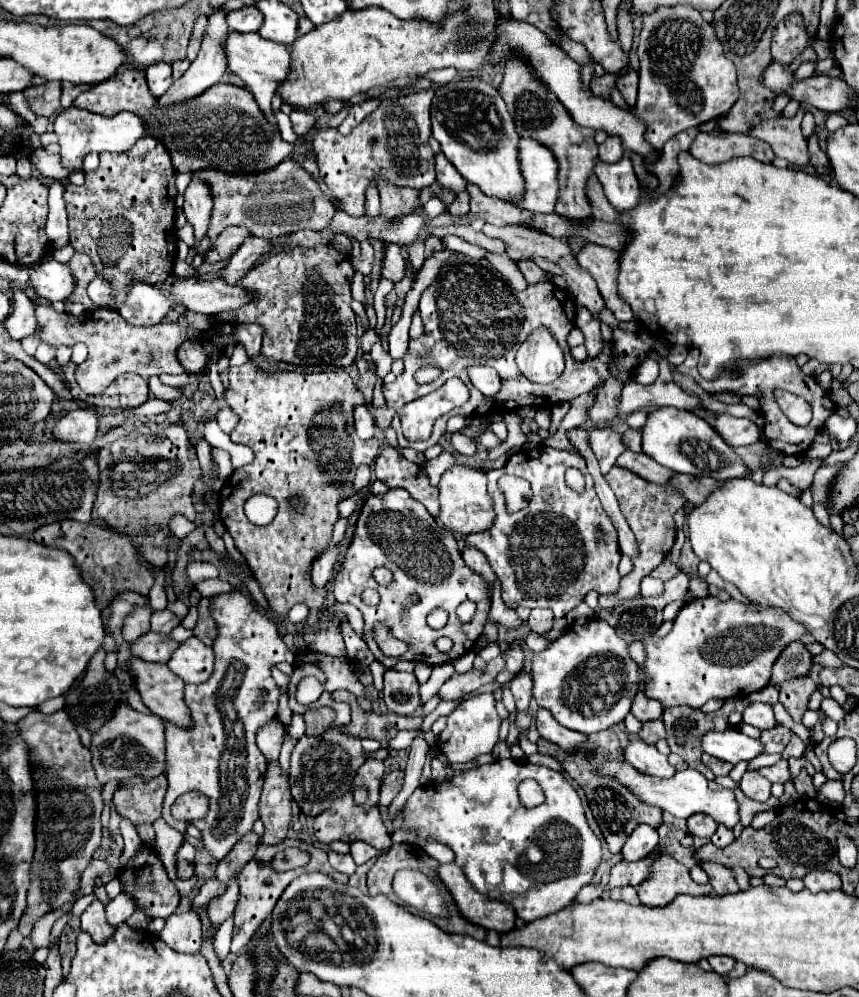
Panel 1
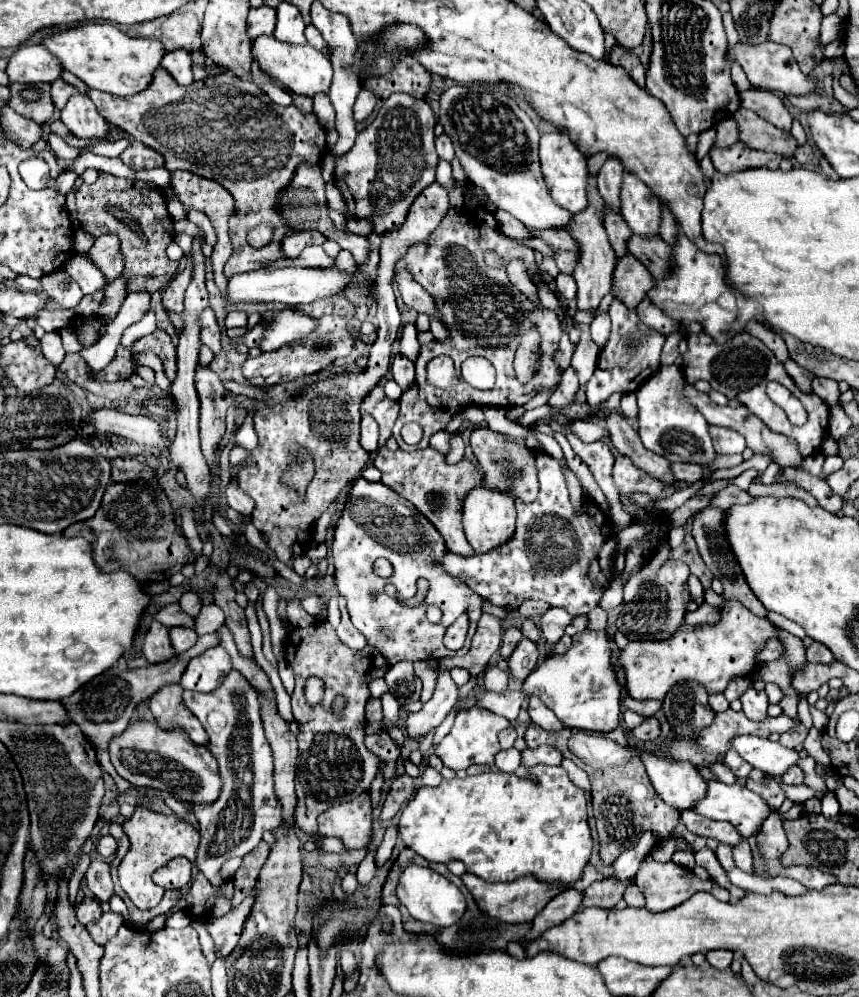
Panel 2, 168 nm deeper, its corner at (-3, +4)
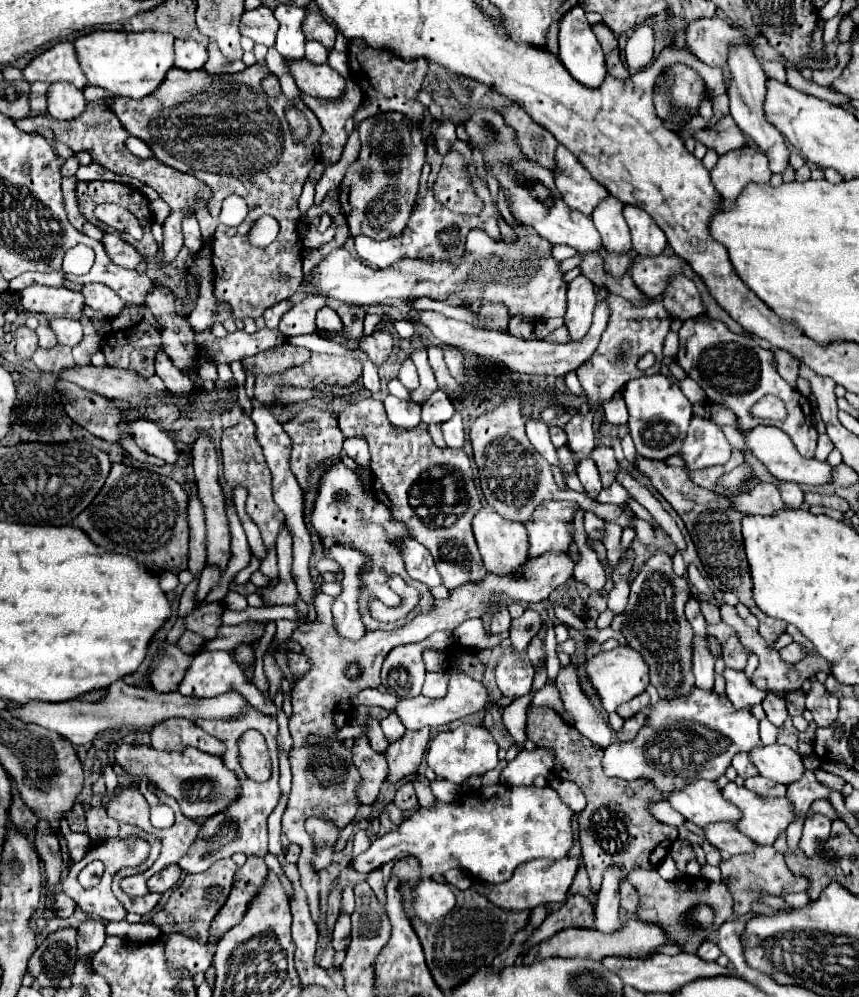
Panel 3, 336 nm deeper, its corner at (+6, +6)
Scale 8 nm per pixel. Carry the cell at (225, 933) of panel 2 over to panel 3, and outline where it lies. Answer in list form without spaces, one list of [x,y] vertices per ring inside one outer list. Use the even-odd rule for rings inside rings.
[[[170,934],[170,938],[166,940],[166,954],[170,966],[188,968],[190,976],[210,968],[216,948],[218,942],[202,944],[200,940],[190,940],[188,936],[182,934]]]

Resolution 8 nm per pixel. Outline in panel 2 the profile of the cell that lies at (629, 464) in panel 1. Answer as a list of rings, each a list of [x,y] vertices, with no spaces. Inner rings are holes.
[[[673,464],[673,474],[677,480],[693,484],[703,478],[703,466],[701,464]]]

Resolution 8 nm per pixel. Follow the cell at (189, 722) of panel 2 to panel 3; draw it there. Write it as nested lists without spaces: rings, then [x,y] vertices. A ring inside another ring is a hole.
[[[166,720],[166,724],[156,724],[150,734],[152,746],[158,750],[184,750],[186,746],[194,746],[202,752],[210,752],[216,756],[224,752],[224,744],[214,736],[206,734],[192,720]]]

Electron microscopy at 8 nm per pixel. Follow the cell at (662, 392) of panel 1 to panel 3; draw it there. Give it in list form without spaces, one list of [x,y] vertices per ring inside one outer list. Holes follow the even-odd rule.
[[[758,426],[752,430],[740,430],[740,434],[746,442],[746,448],[752,452],[752,456],[758,458],[770,470],[770,474],[774,474],[778,480],[796,482],[796,484],[812,484],[812,486],[832,482],[832,468],[828,466],[828,462],[800,456],[798,450],[794,448],[794,442],[790,440],[790,436],[786,436],[786,432],[782,432],[774,426]]]

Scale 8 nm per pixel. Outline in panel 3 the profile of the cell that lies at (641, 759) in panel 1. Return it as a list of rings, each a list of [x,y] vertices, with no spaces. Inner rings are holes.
[[[694,780],[690,786],[670,794],[668,802],[674,810],[686,816],[688,822],[700,828],[710,822],[728,822],[740,818],[738,808],[722,798],[720,788],[712,780]]]

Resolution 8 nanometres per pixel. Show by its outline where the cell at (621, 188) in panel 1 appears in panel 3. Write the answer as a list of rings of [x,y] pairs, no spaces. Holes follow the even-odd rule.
[[[624,206],[624,218],[630,228],[634,250],[638,254],[644,254],[644,256],[662,254],[666,246],[666,236],[646,210],[638,206]]]

